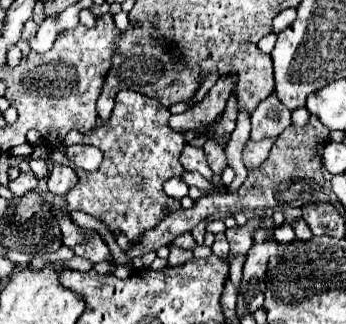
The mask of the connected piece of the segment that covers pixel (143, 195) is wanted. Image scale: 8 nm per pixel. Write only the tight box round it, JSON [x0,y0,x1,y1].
[51,89,187,243]

